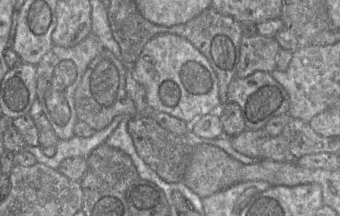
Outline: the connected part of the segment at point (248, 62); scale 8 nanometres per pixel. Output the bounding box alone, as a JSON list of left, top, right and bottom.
[237,34,280,78]

